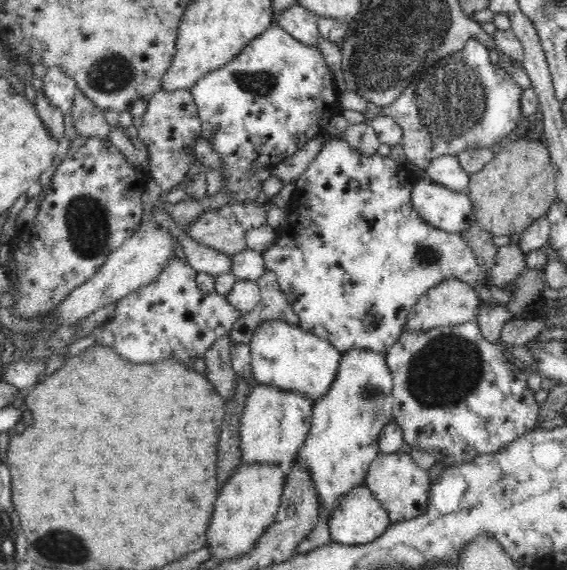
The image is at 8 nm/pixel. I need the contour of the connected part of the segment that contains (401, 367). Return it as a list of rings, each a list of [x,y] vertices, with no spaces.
[[[476,320],[427,331],[404,331],[384,355],[393,379],[391,418],[401,427],[407,444],[433,455],[443,466],[471,461],[479,454],[497,452],[536,428],[540,405],[527,385],[529,371],[508,360],[497,343],[485,340]]]

